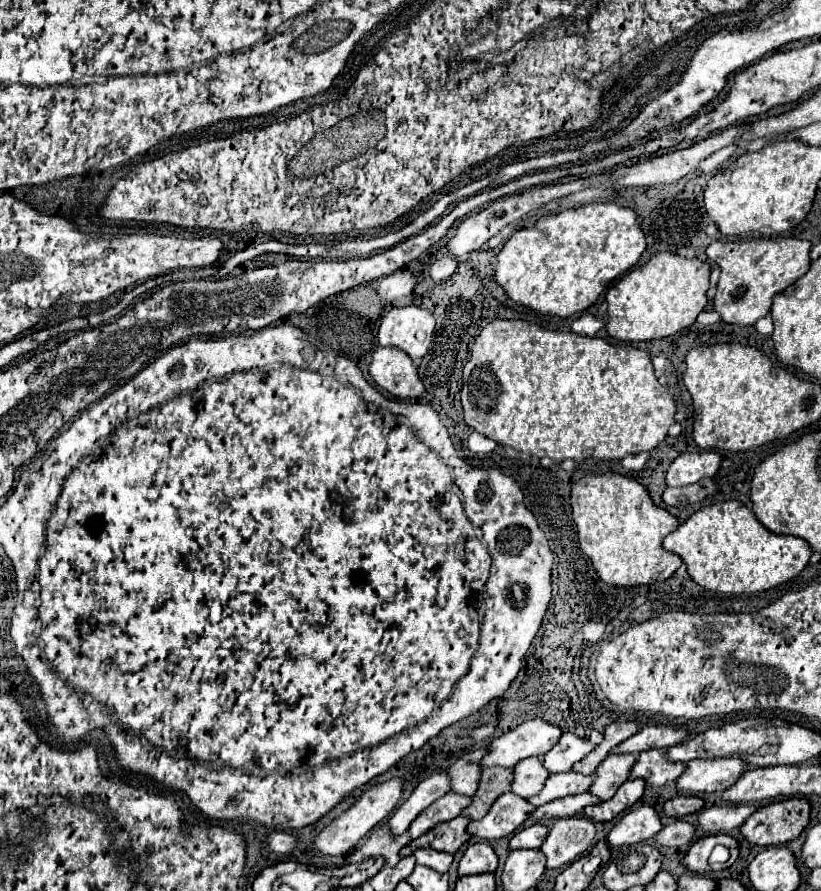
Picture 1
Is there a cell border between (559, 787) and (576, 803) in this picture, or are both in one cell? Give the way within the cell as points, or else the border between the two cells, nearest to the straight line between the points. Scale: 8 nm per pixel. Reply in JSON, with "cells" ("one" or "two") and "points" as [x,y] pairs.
{"cells":"two","points":[[536,808],[549,803],[549,801],[561,799],[561,797],[588,792]]}

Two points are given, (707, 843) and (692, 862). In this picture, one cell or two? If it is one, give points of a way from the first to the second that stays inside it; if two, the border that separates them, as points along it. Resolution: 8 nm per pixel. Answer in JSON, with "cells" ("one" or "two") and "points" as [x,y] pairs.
{"cells":"one","points":[[699,865]]}

